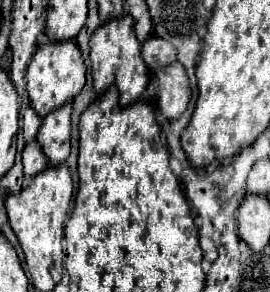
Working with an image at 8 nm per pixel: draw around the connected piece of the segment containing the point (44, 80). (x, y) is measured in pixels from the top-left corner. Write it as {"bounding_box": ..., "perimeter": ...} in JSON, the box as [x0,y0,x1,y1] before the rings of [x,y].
{"bounding_box":[27,42,85,118],"perimeter":[[[47,42],[37,48],[35,56],[27,68],[27,94],[31,100],[31,108],[43,118],[45,114],[53,112],[61,104],[69,104],[85,86],[85,62],[79,52],[77,42]]]}

